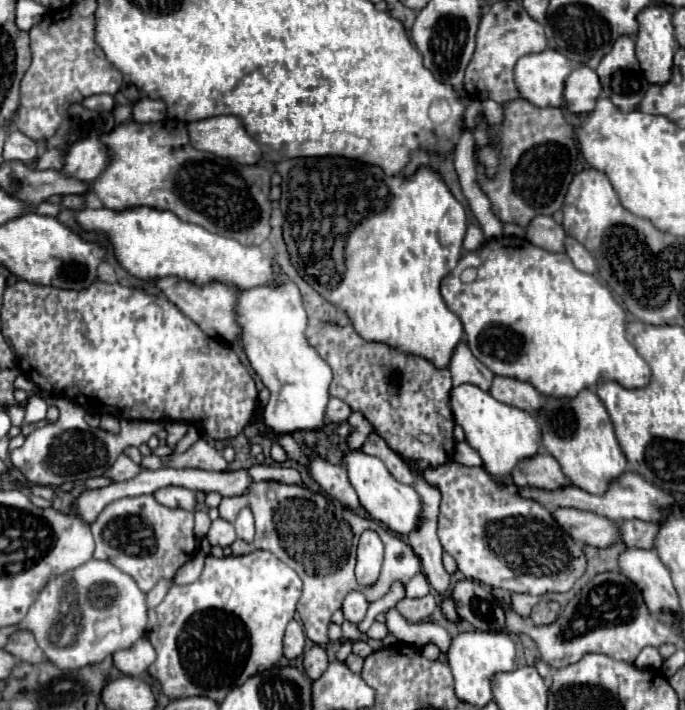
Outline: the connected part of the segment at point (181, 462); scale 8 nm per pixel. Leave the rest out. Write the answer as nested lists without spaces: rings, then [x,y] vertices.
[[[200,438],[194,442],[184,454],[172,454],[172,456],[144,456],[142,466],[148,470],[158,470],[158,468],[198,468],[198,470],[226,470],[228,464],[222,458],[222,452],[214,448],[210,442]]]

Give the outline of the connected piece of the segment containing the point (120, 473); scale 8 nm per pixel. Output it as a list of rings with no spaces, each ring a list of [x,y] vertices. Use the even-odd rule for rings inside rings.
[[[122,454],[122,456],[114,462],[114,466],[106,472],[106,476],[112,478],[112,480],[116,480],[116,482],[120,482],[120,480],[130,480],[130,478],[134,478],[138,472],[140,472],[140,466],[134,464],[128,456]]]

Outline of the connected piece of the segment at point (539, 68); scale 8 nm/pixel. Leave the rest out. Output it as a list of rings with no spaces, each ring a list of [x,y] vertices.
[[[544,50],[528,54],[514,66],[514,82],[520,98],[538,108],[562,106],[564,80],[574,70],[564,54],[558,50]]]

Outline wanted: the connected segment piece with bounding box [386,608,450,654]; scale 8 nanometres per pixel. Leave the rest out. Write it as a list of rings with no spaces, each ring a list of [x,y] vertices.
[[[396,608],[386,610],[386,626],[388,626],[388,632],[396,636],[396,640],[415,647],[435,644],[442,654],[446,654],[450,646],[450,634],[442,626],[434,622],[409,623]]]

